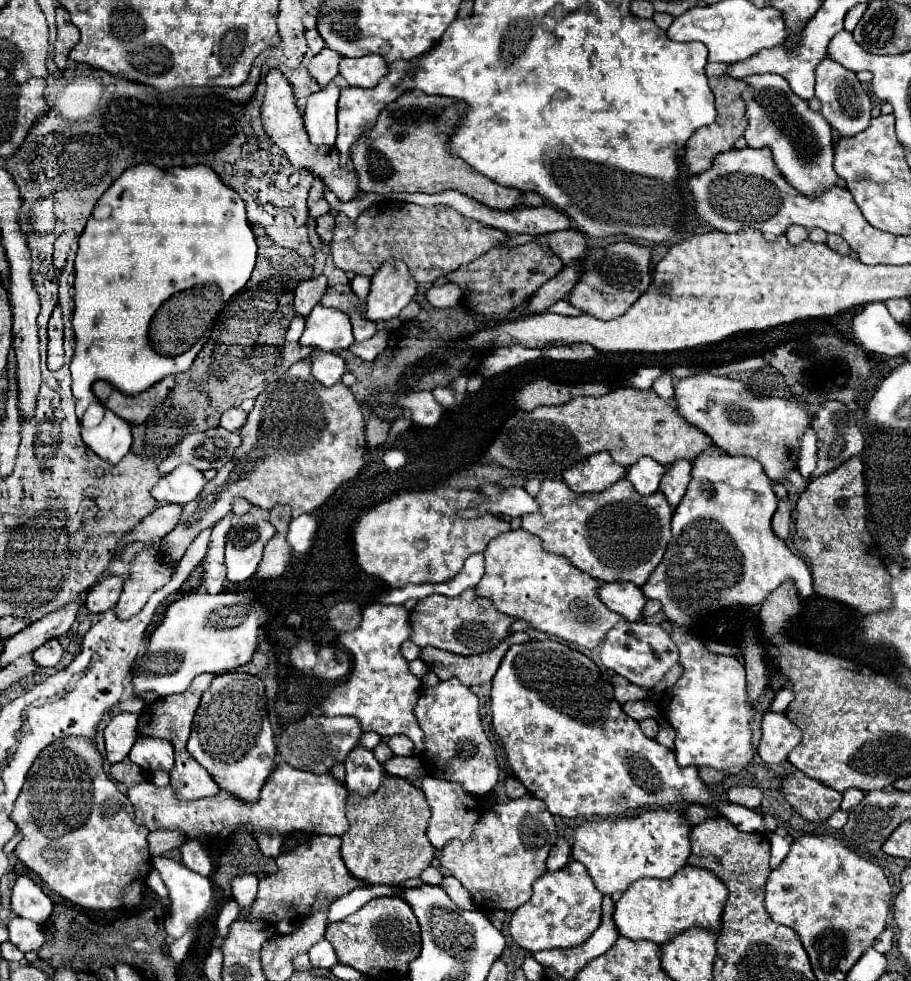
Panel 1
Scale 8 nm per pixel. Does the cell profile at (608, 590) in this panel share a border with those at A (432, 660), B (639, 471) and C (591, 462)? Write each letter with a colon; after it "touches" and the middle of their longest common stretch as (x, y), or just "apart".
A: apart
B: apart
C: apart

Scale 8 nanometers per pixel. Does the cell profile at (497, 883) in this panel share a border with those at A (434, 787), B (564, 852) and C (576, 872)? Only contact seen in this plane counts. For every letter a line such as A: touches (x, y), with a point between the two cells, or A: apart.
A: touches (461, 839)
B: touches (549, 852)
C: touches (531, 891)

